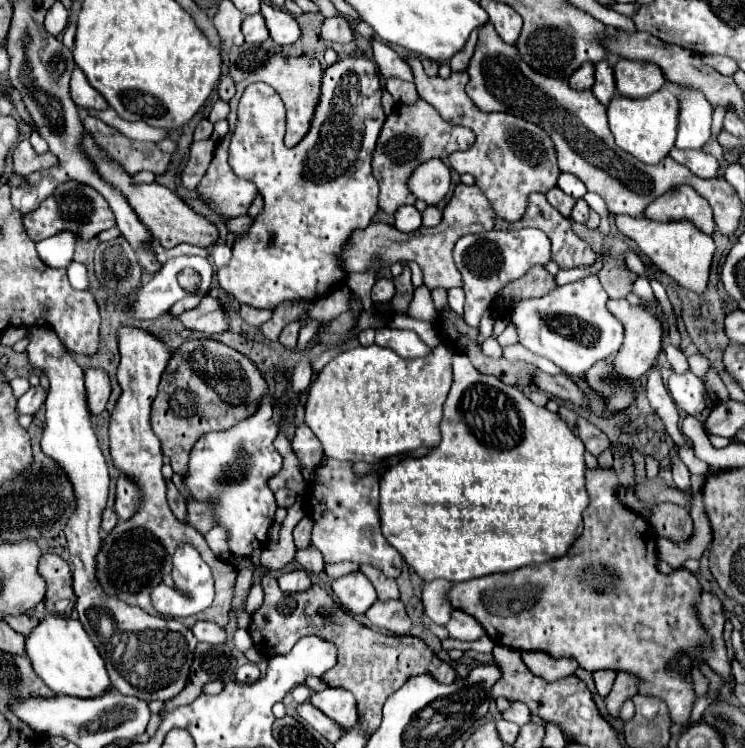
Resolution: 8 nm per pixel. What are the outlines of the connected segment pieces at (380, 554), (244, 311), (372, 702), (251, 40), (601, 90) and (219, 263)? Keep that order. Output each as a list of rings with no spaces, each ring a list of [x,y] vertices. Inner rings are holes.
[[[322,456],[322,464],[316,468],[318,480],[310,486],[308,498],[306,498],[306,514],[314,520],[312,528],[312,546],[322,552],[326,564],[352,560],[356,564],[370,564],[378,568],[386,578],[398,578],[402,572],[402,556],[386,542],[386,538],[380,532],[380,516],[378,516],[378,474],[376,470],[358,476],[354,472],[354,464],[346,464],[340,460],[330,460],[330,456]],[[308,502],[316,506],[316,510],[308,510]]]
[[[242,304],[240,306],[240,316],[250,324],[250,326],[262,326],[266,320],[270,320],[272,310],[258,310],[254,306]]]
[[[266,574],[262,578],[262,590],[264,590],[264,604],[252,614],[252,622],[248,628],[254,648],[262,656],[270,658],[276,654],[288,654],[296,644],[296,640],[306,634],[320,634],[322,638],[334,642],[338,648],[334,688],[346,688],[356,696],[360,722],[370,732],[374,732],[380,726],[384,700],[390,696],[390,692],[396,692],[408,680],[408,676],[430,672],[436,680],[444,684],[456,680],[456,672],[452,670],[452,666],[442,662],[422,638],[410,634],[392,636],[366,628],[364,624],[356,622],[348,612],[338,608],[334,600],[326,594],[326,590],[320,588],[318,584],[314,584],[306,592],[284,594],[278,588],[276,578]]]
[[[262,14],[246,16],[242,22],[242,34],[246,38],[246,44],[260,44],[270,38],[270,34],[266,32],[266,24],[262,20]]]
[[[602,60],[600,64],[596,64],[596,82],[594,82],[592,92],[600,100],[602,106],[608,106],[610,100],[612,100],[612,96],[614,96],[614,92],[616,92],[612,64],[606,64],[606,60]]]
[[[216,244],[212,248],[212,262],[216,268],[222,268],[226,262],[230,262],[230,256],[232,256],[232,250],[226,244]]]

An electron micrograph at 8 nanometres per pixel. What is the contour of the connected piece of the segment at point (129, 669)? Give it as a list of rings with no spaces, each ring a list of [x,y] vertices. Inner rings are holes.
[[[30,328],[30,342],[26,346],[26,354],[28,360],[34,368],[42,370],[48,380],[50,380],[50,390],[48,390],[48,398],[46,398],[46,428],[42,434],[42,452],[50,458],[54,458],[64,472],[70,476],[70,482],[74,486],[76,492],[76,512],[74,516],[68,520],[66,524],[66,538],[68,538],[68,548],[70,548],[70,558],[74,564],[74,592],[76,592],[76,610],[78,610],[78,618],[84,626],[84,630],[88,632],[88,636],[92,638],[94,646],[98,648],[100,656],[106,662],[108,674],[110,674],[110,682],[112,686],[126,694],[126,696],[136,696],[140,700],[170,700],[174,698],[186,684],[188,678],[188,670],[192,664],[192,654],[194,648],[198,644],[198,640],[194,638],[192,630],[186,628],[184,624],[170,620],[170,618],[162,618],[162,616],[148,616],[142,608],[138,606],[130,606],[126,602],[114,600],[110,596],[106,596],[102,592],[102,588],[96,582],[94,576],[94,556],[100,548],[100,514],[106,506],[108,500],[108,484],[110,484],[110,476],[108,476],[108,466],[106,460],[100,452],[96,434],[90,426],[90,412],[86,406],[86,392],[84,392],[84,370],[74,362],[74,358],[70,356],[70,352],[64,348],[62,340],[58,338],[58,334],[54,330],[36,330]]]

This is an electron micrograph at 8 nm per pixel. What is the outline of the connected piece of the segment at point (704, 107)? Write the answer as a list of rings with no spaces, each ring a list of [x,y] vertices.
[[[680,86],[678,102],[680,102],[680,114],[678,114],[676,148],[700,150],[710,138],[712,106],[706,100],[706,96],[702,96],[702,92],[682,86]]]

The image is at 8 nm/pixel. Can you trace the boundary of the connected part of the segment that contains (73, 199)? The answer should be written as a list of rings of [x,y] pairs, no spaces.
[[[64,182],[56,188],[56,192],[52,196],[48,196],[38,210],[24,214],[24,224],[26,224],[26,232],[34,242],[40,242],[44,238],[54,236],[60,230],[70,230],[80,238],[94,238],[98,236],[98,232],[112,228],[114,222],[114,214],[110,212],[110,206],[106,204],[106,200],[90,186],[80,184],[80,182]]]

